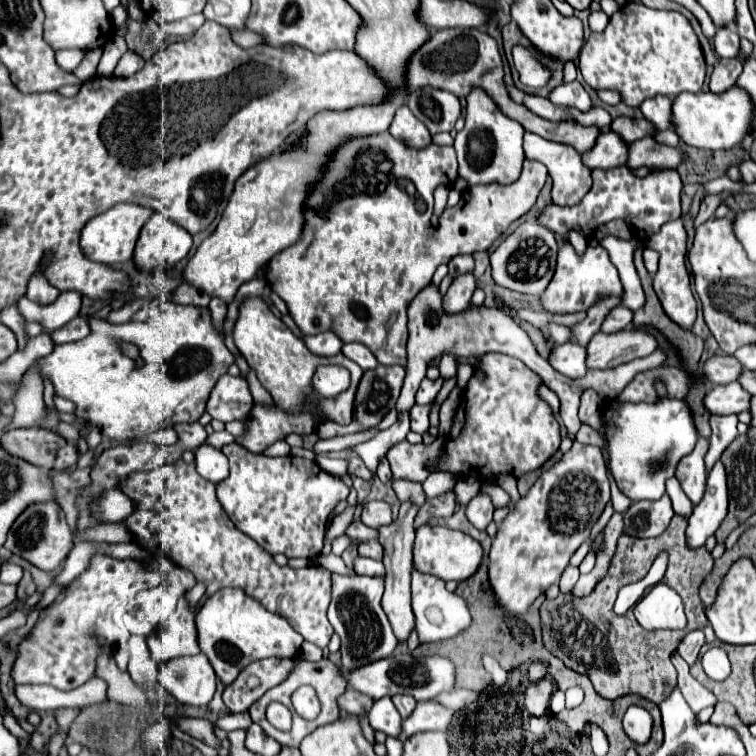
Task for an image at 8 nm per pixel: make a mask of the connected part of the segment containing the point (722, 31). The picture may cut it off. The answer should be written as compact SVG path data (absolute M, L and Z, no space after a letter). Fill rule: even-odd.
M720 26L716 36L714 36L714 50L716 50L718 58L734 58L734 56L738 56L738 48L740 48L738 42L740 42L740 38L732 28Z

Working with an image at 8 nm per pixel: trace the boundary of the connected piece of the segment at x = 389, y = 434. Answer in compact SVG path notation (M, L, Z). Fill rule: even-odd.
M402 414L402 416L398 416L398 422L396 422L394 426L390 426L390 428L384 430L384 432L378 432L372 440L362 442L362 444L358 444L358 446L352 446L352 448L348 448L348 450L356 452L356 454L364 460L366 468L368 468L372 474L376 474L376 468L378 468L378 464L386 458L386 452L388 452L394 444L402 442L402 440L406 438L408 430L410 430L408 414Z

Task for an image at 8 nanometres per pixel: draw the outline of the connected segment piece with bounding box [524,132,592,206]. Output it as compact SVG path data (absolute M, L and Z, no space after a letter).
M526 132L524 134L524 156L526 156L526 160L542 162L548 168L548 174L550 174L550 178L554 182L554 186L552 186L554 204L558 204L558 206L574 206L590 190L590 184L592 184L592 176L590 174L592 174L592 170L582 164L582 156L572 146L554 144L550 140L540 138L538 134Z

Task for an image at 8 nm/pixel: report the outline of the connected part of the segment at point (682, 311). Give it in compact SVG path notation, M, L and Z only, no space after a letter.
M682 218L666 222L658 234L654 234L654 240L650 238L646 242L648 248L656 250L660 254L660 268L654 276L654 290L662 302L664 312L682 328L692 328L696 318L696 300L692 296L690 286L690 274L686 270L686 254L688 254L688 234L682 224Z

